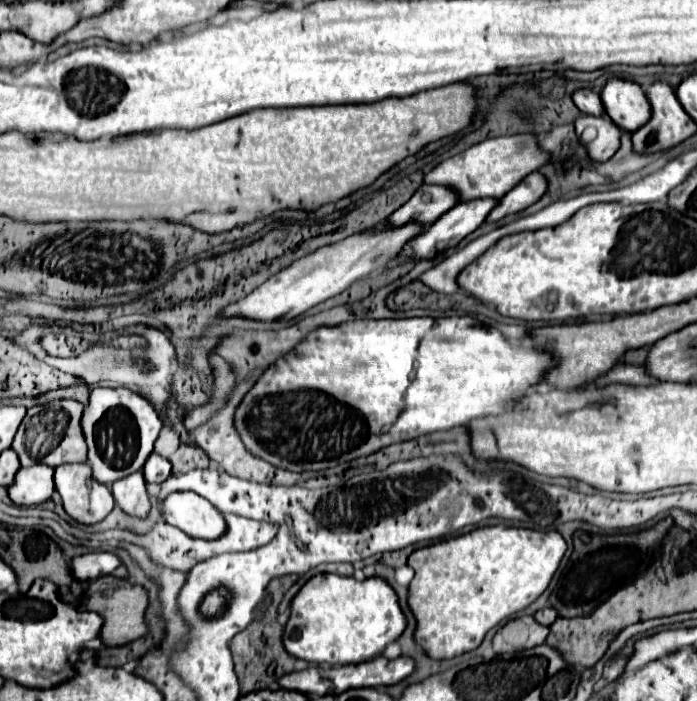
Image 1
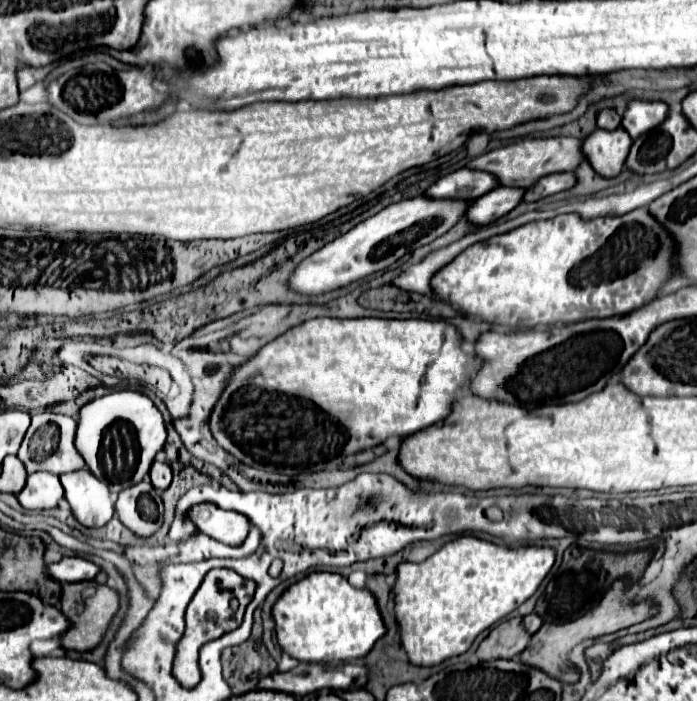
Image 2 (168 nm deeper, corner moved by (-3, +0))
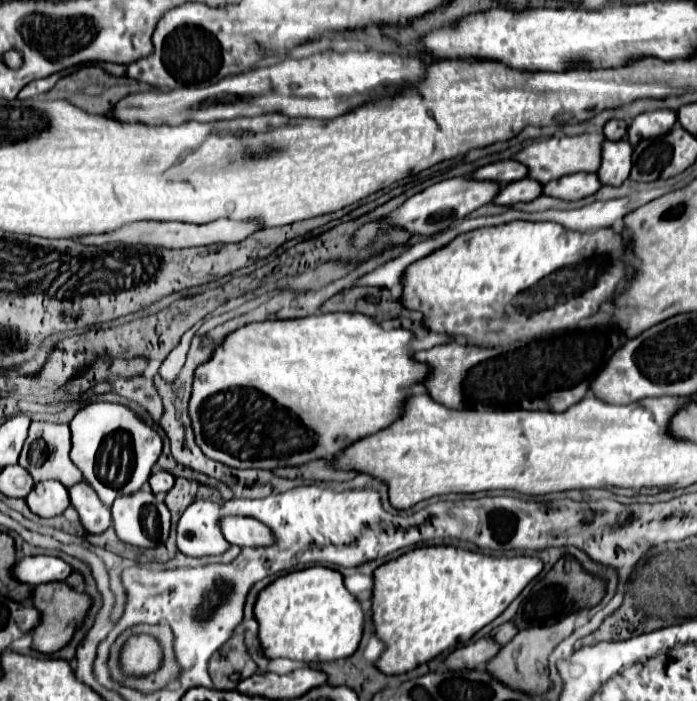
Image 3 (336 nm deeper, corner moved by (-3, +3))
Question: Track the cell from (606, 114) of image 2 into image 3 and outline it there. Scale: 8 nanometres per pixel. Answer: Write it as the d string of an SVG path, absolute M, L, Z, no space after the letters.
M612 119L612 121L608 121L606 127L604 127L604 135L606 135L606 139L610 139L610 141L620 141L620 139L626 137L626 129L628 129L628 125L626 125L624 121Z

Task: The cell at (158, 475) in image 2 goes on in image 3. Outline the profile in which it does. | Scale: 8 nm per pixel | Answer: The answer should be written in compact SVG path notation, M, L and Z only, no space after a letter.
M154 469L150 477L150 489L152 493L166 493L174 487L174 477L162 469Z

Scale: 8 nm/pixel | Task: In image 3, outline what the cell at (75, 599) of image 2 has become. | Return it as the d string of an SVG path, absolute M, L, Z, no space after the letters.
M42 583L32 589L32 605L40 611L40 623L32 629L32 649L38 653L54 653L62 649L74 631L80 627L88 607L90 607L90 597L84 593L72 591L66 583Z

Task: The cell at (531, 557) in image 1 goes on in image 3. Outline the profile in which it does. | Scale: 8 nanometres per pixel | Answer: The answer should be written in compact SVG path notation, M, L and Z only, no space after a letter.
M420 547L380 565L374 571L372 623L376 637L384 643L384 651L374 663L376 669L384 675L400 675L458 643L466 643L484 625L494 621L540 571L542 561L536 557L490 557L454 547Z

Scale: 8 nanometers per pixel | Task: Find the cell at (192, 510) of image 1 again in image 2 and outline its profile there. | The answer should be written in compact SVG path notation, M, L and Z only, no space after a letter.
M194 504L190 508L190 518L194 520L194 526L198 532L224 542L224 544L240 544L244 536L248 534L248 518L236 512L228 512L218 508L216 504Z

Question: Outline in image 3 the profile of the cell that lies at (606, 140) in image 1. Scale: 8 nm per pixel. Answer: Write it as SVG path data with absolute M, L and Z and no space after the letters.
M604 141L602 149L602 167L598 171L602 185L618 187L622 185L632 169L633 147L624 141Z

